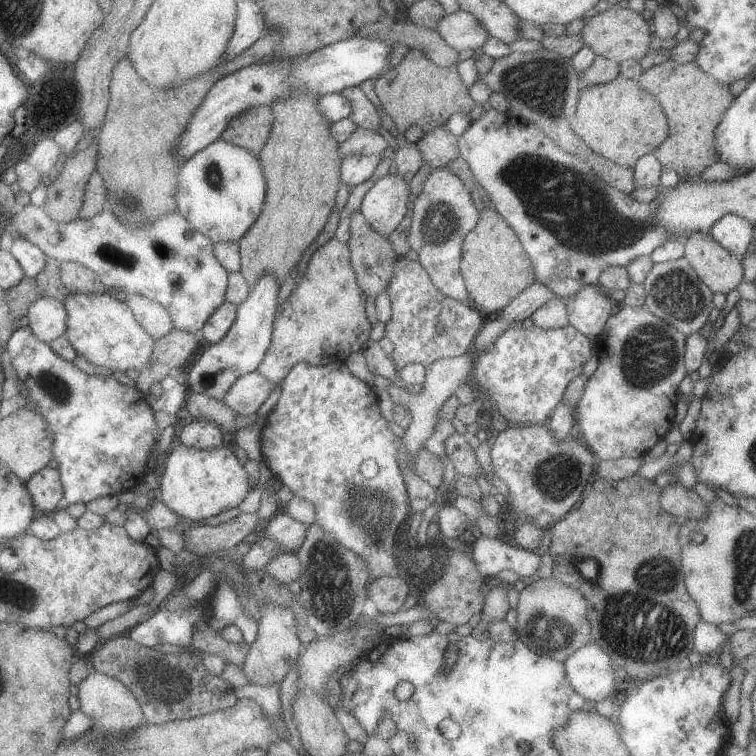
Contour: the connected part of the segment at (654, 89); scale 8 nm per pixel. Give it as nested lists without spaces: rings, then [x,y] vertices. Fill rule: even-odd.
[[[667,59],[642,72],[637,81],[657,98],[668,122],[667,138],[652,152],[655,158],[662,167],[676,172],[681,181],[698,179],[706,166],[717,161],[714,130],[734,96],[725,84],[705,74],[695,61],[680,65]]]

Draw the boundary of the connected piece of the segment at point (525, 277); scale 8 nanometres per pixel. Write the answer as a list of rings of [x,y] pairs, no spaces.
[[[485,208],[480,212],[482,216],[477,228],[463,243],[462,273],[470,301],[487,316],[499,314],[506,306],[509,307],[522,293],[538,283],[538,276],[522,239],[507,219],[496,208]]]

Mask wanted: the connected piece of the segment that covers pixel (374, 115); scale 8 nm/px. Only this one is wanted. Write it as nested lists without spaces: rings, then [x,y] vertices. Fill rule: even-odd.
[[[347,87],[342,90],[341,94],[351,102],[353,107],[353,114],[351,120],[357,124],[358,127],[363,127],[373,132],[378,132],[381,127],[381,115],[375,104],[367,98],[367,94],[359,88]]]

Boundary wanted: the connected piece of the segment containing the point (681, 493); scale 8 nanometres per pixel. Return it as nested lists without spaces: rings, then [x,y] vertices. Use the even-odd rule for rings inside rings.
[[[679,483],[661,489],[659,506],[682,522],[703,520],[707,516],[707,503],[694,490]]]

